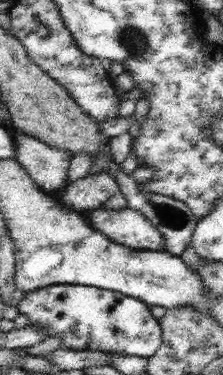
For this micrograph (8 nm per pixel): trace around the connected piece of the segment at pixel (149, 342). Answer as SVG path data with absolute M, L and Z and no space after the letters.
M60 283L44 285L32 291L24 292L23 298L16 305L20 314L28 318L29 325L49 337L60 337L61 348L65 351L94 351L108 354L138 355L150 358L159 349L163 341L163 327L160 320L152 315L147 303L139 298L120 292L85 286L84 284Z

